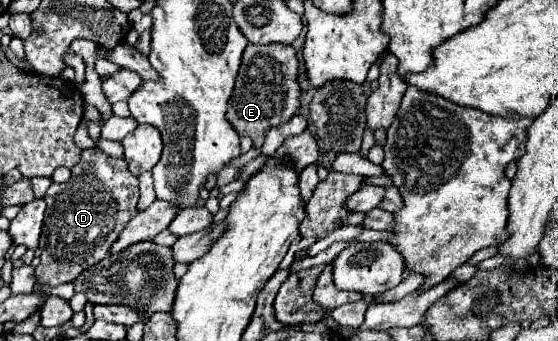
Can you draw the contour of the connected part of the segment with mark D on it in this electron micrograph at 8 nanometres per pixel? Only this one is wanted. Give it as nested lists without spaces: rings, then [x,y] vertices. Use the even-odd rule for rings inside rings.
[[[101,149],[93,151],[83,151],[81,153],[81,163],[77,163],[71,169],[73,177],[71,181],[65,183],[53,183],[47,193],[45,193],[45,223],[41,231],[41,257],[39,265],[35,267],[35,279],[37,283],[57,287],[61,283],[69,283],[81,275],[81,271],[93,267],[101,259],[109,257],[111,245],[117,241],[119,233],[125,229],[125,225],[139,213],[137,211],[137,199],[139,199],[139,179],[129,171],[125,159],[115,159],[105,155]]]

